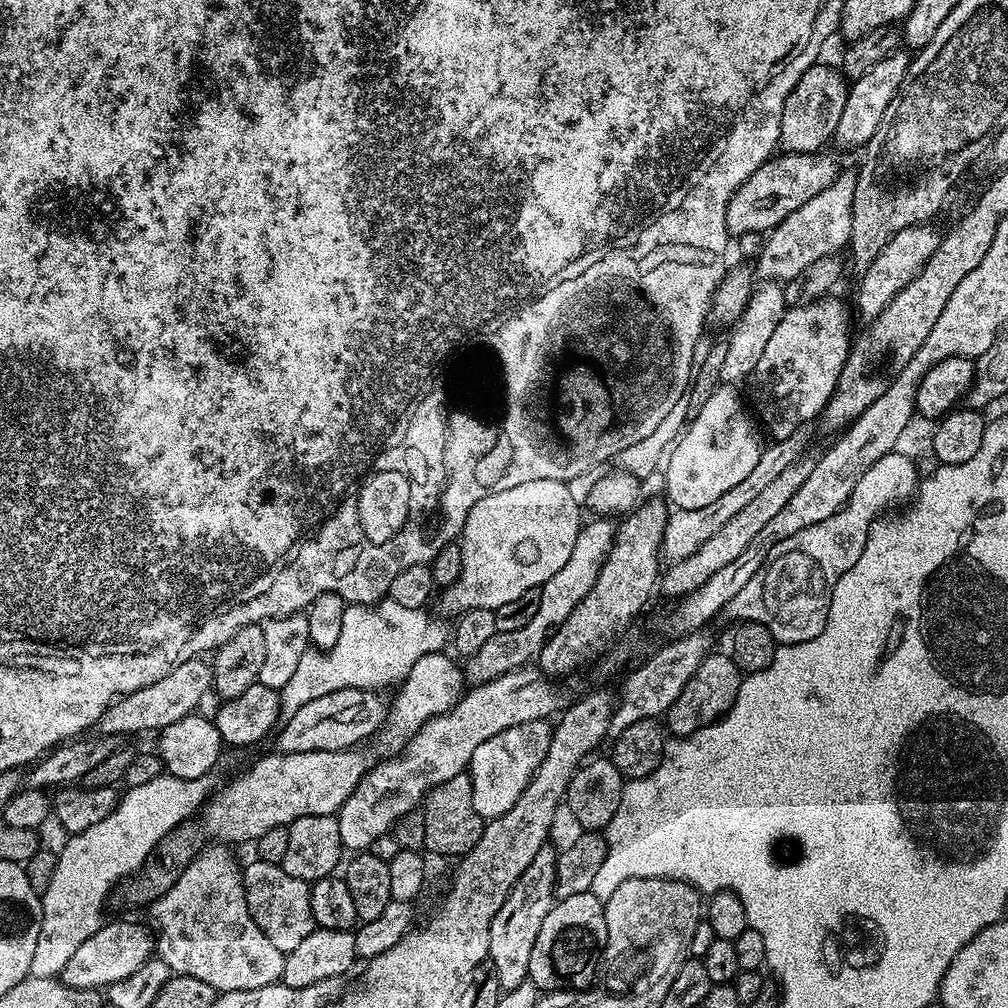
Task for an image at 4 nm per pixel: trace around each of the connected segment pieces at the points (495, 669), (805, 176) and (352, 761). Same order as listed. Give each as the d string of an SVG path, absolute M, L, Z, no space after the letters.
M592 518L585 523L578 534L578 542L574 542L574 551L570 553L570 559L564 563L562 570L554 574L540 587L540 601L538 602L538 614L526 622L518 630L506 630L496 632L494 638L490 638L478 650L478 654L467 657L463 661L462 671L465 681L469 685L485 684L502 674L510 674L519 668L529 667L539 657L542 646L548 641L548 637L556 631L556 628L570 618L570 610L590 594L590 586L598 578L598 570L610 550L610 546L616 537L617 525L608 518Z
M828 150L773 155L750 178L746 178L746 182L742 182L742 186L738 186L730 198L730 206L726 206L726 230L729 237L735 238L750 231L771 232L786 217L794 214L798 206L806 206L814 194L822 194L822 190L833 184L841 171L841 165L836 165L835 158Z
M348 748L344 752L311 752L310 754L271 754L258 761L249 772L244 772L233 784L221 787L203 805L204 832L216 842L223 842L229 846L255 842L266 830L283 828L294 823L298 818L306 818L310 814L322 814L323 816L336 816L341 806L354 794L358 782L362 779L374 760L366 753L356 748Z

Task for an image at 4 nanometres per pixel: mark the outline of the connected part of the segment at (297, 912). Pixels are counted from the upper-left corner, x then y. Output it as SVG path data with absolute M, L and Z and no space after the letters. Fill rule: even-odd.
M253 859L253 864L245 863L242 871L244 873L244 903L250 910L254 922L258 922L260 929L287 954L294 950L294 946L300 945L306 939L306 934L315 930L314 914L310 910L310 894L308 893L309 881L290 878L286 870L279 864L262 862Z

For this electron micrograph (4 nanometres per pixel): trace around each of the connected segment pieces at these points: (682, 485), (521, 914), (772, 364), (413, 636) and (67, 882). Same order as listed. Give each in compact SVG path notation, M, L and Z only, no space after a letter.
M720 384L715 388L696 408L697 412L695 409L690 423L667 453L662 468L664 484L670 495L680 499L681 505L690 508L709 505L749 477L750 470L758 463L761 433L757 421L750 415L746 404L744 409L736 391L731 384Z
M551 843L544 844L538 854L530 861L530 866L522 870L522 878L512 887L511 894L502 902L502 910L494 914L494 922L490 922L490 946L488 947L488 960L490 967L498 974L498 982L504 992L514 990L514 986L522 986L528 980L530 970L530 953L534 951L534 942L538 938L538 929L542 926L542 921L546 919L546 914L550 914L553 903L556 900L556 857L557 849L552 849Z
M830 299L789 307L746 381L752 395L751 407L754 412L756 407L755 415L773 441L790 437L803 424L811 425L836 390L854 336L851 336L852 320L847 306L840 300Z
M387 598L379 604L365 606L354 604L345 607L342 614L342 634L338 642L328 652L309 650L302 654L298 670L290 677L290 682L279 689L280 711L291 717L314 698L322 694L334 694L334 690L347 688L370 688L385 690L393 684L399 685L410 674L410 666L423 660L426 654L438 652L450 640L449 625L440 620L431 620L423 608L410 610Z
M162 774L142 786L128 788L117 799L116 808L102 822L90 826L90 830L69 835L62 850L57 853L54 875L50 878L50 886L41 893L42 930L38 934L38 943L34 946L33 961L30 962L29 975L38 978L59 977L70 957L75 954L78 946L90 938L105 923L106 916L100 909L100 903L108 892L108 887L119 876L127 872L136 874L148 863L150 857L175 828L185 823L187 816L201 811L202 805L209 799L210 793L217 787L215 775L209 774L193 780L183 780L177 776Z

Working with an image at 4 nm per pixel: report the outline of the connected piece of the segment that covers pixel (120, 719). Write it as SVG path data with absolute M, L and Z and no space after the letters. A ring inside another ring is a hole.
M197 658L182 662L166 678L158 678L158 682L150 682L150 686L142 686L142 690L134 690L130 694L112 701L110 707L103 709L98 725L105 737L132 736L135 732L159 733L160 729L170 726L170 722L178 722L182 718L193 715L196 708L204 700L204 695L213 691L212 664L207 659Z

